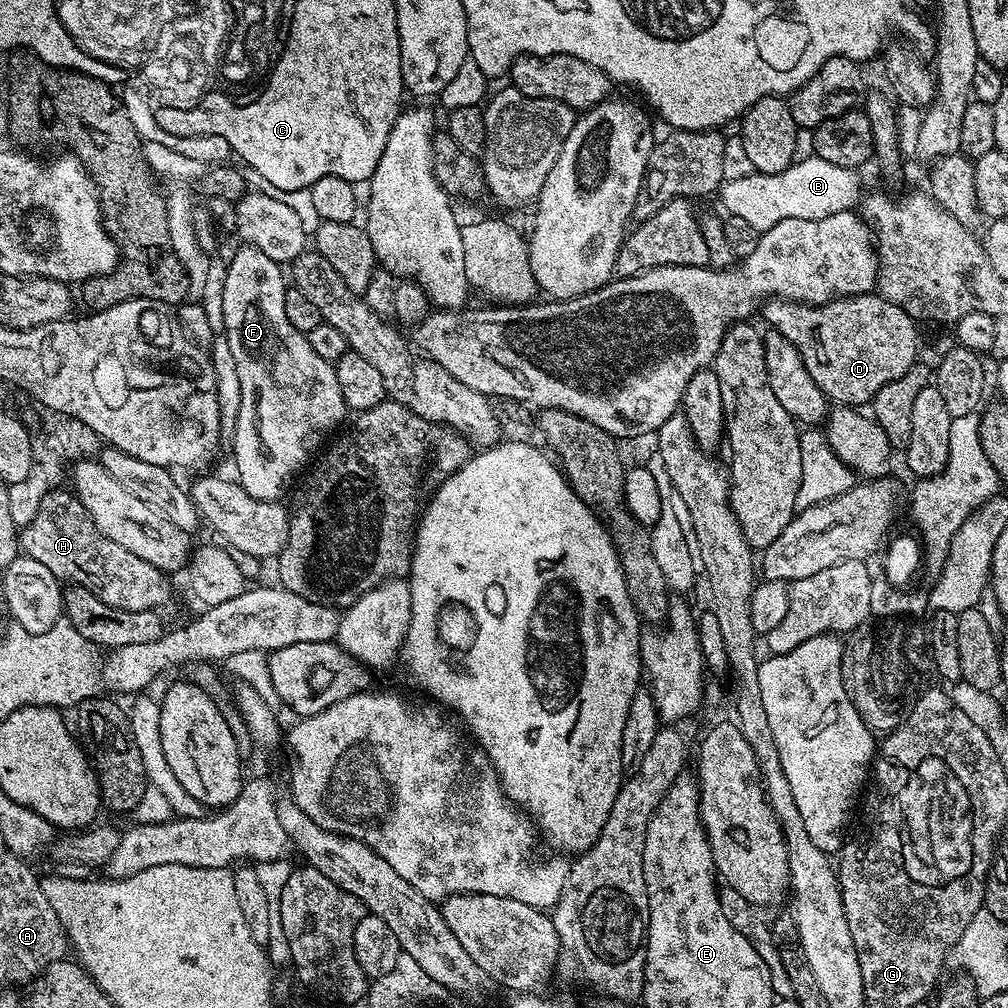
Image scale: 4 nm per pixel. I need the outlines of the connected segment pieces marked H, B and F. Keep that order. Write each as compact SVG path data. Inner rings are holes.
M56 487L49 490L34 520L19 529L18 539L23 555L34 558L34 562L42 562L42 566L62 582L90 590L111 608L131 612L160 610L174 593L165 572L150 566L150 562L142 562L142 558L130 554L126 546L118 546L118 542L106 538L71 491L63 492Z
M815 154L805 160L796 160L778 174L767 176L753 171L751 175L725 179L718 189L718 197L727 215L742 218L760 233L770 230L770 226L778 226L778 222L786 218L817 220L847 212L857 207L862 196L861 173L857 169L834 166L834 162L826 162Z
M241 246L231 255L232 261L228 268L223 269L222 334L230 342L230 351L234 353L234 362L238 366L238 383L242 385L242 406L238 410L236 432L230 441L232 460L236 463L234 476L246 494L256 500L279 501L288 476L294 475L296 468L311 458L312 451L320 443L325 443L327 432L335 433L345 423L344 415L349 415L350 409L344 405L333 361L318 358L307 335L290 326L290 318L286 318L288 288L285 269L275 260L266 258L262 250L251 246Z

